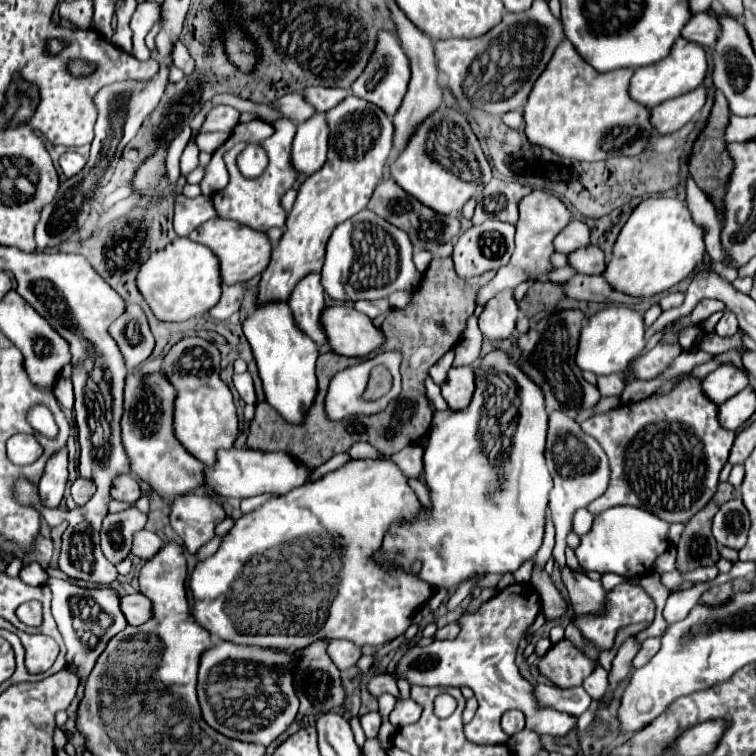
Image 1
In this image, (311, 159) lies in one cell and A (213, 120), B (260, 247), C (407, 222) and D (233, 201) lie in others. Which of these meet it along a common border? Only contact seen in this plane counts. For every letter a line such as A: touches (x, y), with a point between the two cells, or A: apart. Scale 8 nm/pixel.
A: apart
B: apart
C: apart
D: touches (290, 151)

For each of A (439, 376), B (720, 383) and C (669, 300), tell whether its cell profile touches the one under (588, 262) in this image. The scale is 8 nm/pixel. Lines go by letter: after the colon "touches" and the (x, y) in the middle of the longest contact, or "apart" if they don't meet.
A: apart
B: apart
C: apart

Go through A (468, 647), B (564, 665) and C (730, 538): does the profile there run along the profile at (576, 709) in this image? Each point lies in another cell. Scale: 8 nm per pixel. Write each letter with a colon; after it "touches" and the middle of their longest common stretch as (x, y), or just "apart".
A: touches (548, 708)
B: touches (565, 688)
C: apart

